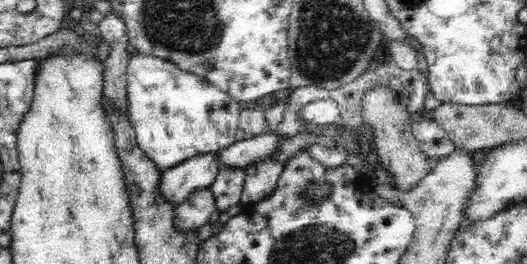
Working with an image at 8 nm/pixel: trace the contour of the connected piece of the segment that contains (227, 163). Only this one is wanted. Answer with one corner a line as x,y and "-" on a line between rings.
275,127
253,136
253,138
237,141
219,152
220,167
227,169
244,169
246,165
272,156
276,148
285,139
275,133

